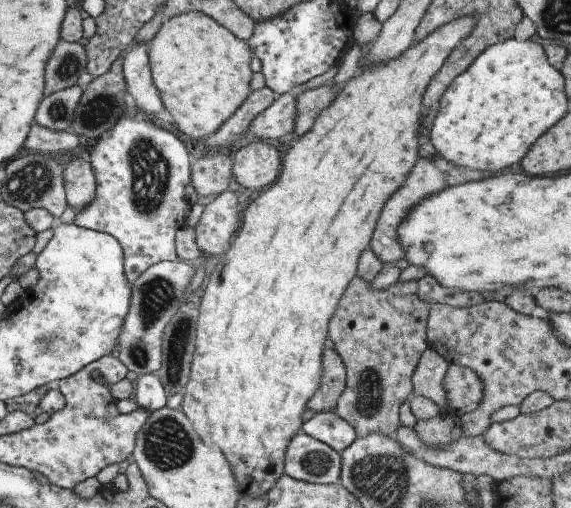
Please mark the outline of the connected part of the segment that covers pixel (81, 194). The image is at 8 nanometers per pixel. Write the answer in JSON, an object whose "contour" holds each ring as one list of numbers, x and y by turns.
{"contour":[[72,157,62,167,62,182,66,203,79,211,93,199,95,184,90,163]]}

